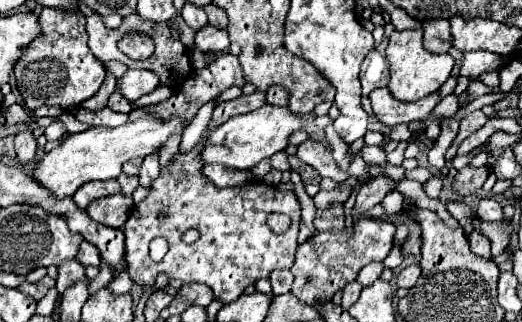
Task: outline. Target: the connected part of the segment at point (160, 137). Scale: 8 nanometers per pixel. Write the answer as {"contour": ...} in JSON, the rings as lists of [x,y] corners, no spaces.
{"contour":[[[150,115],[138,121],[128,121],[122,127],[114,129],[92,127],[84,133],[66,137],[62,145],[58,145],[50,153],[46,153],[40,161],[36,161],[32,179],[58,199],[72,197],[76,189],[88,181],[116,179],[120,175],[124,161],[130,161],[134,157],[146,157],[148,153],[158,151],[160,145],[168,141],[168,137],[172,137],[174,133],[182,133],[184,127],[186,127],[184,121],[176,115],[170,121],[160,121]]]}

